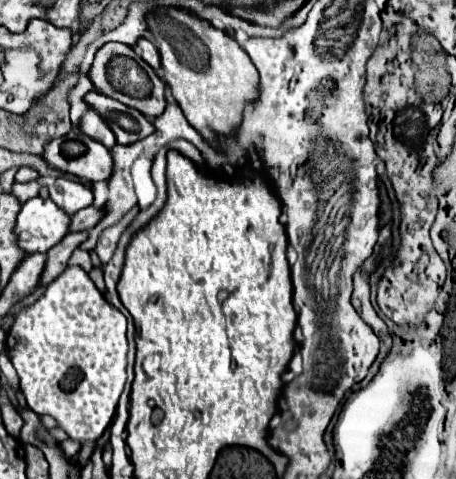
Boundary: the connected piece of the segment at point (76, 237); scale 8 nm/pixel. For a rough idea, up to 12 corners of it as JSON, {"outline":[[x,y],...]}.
{"outline":[[69,233],[53,251],[41,275],[41,287],[65,271],[73,249],[87,233]]}

